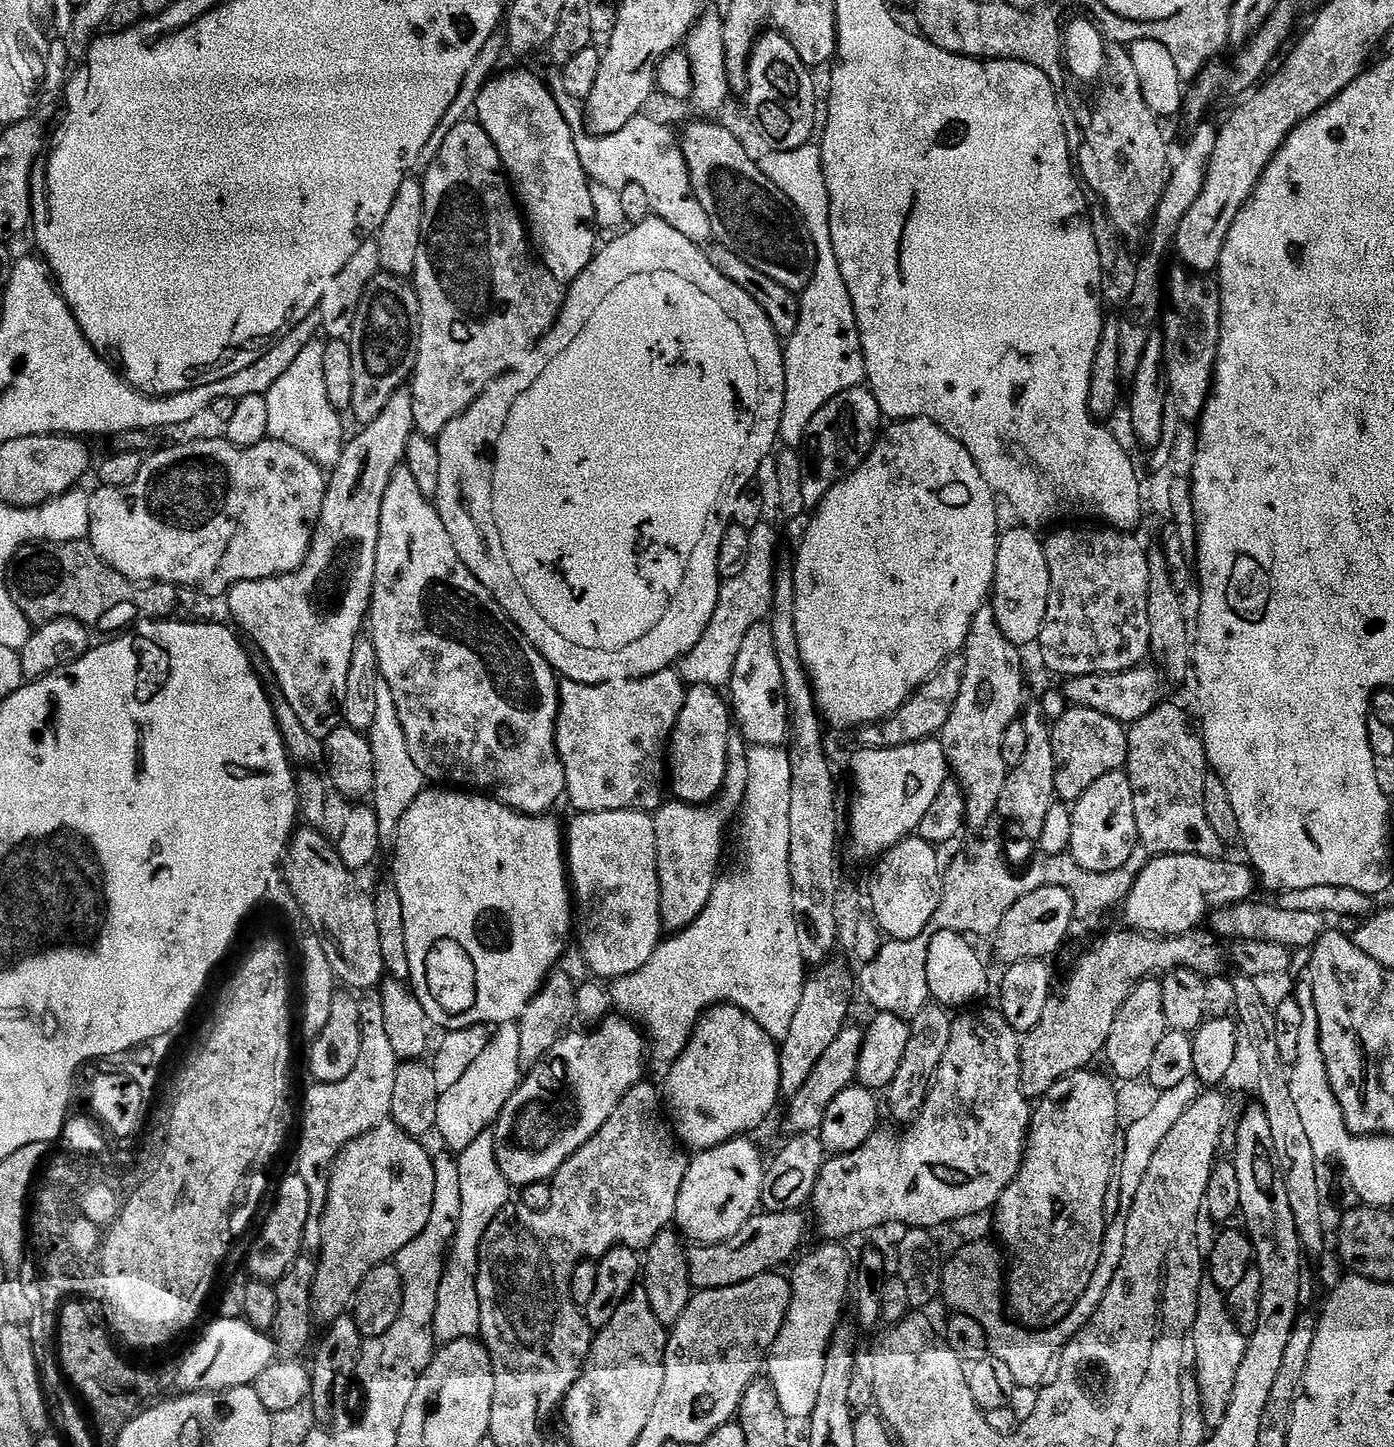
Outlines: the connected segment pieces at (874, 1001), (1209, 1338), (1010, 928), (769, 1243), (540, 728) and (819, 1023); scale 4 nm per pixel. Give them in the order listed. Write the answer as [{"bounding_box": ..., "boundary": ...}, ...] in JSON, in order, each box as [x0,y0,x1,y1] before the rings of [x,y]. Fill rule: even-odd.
[{"bounding_box":[860,926,937,1018],"boundary":[[[929,926],[916,939],[889,939],[878,955],[863,965],[860,974],[862,992],[878,1012],[892,1012],[905,1018],[917,1017],[922,1007],[929,1004],[931,994],[928,986],[928,950],[937,931]]]},{"bounding_box":[1196,1286,1248,1415],"boundary":[[[1213,1286],[1200,1289],[1200,1305],[1196,1315],[1196,1344],[1200,1344],[1200,1386],[1204,1387],[1204,1410],[1215,1415],[1216,1410],[1228,1402],[1228,1392],[1232,1392],[1234,1378],[1238,1378],[1238,1366],[1248,1349],[1245,1333],[1240,1333],[1238,1325],[1228,1313],[1225,1293]]]},{"bounding_box":[998,885,1075,961],"boundary":[[[1054,885],[1033,887],[1028,895],[1016,903],[1015,910],[1006,917],[998,933],[1000,952],[1005,956],[1005,961],[1052,958],[1074,926],[1074,906],[1075,898],[1066,889]]]},{"bounding_box":[688,1210,808,1290],"boundary":[[[800,1210],[767,1213],[764,1216],[765,1220],[760,1224],[760,1229],[745,1244],[693,1247],[688,1258],[693,1285],[700,1290],[725,1288],[746,1282],[755,1276],[761,1276],[763,1272],[779,1269],[779,1264],[786,1263],[804,1244],[804,1235],[808,1232],[804,1214]],[[736,1246],[737,1248],[732,1248]]]},{"bounding_box":[370,470,566,816],"boundary":[[[398,470],[393,473],[392,481],[388,484],[388,490],[384,495],[384,502],[382,508],[382,514],[380,515],[380,541],[376,547],[376,589],[372,592],[372,606],[370,609],[370,632],[372,628],[372,637],[370,637],[370,643],[374,649],[374,660],[380,670],[380,675],[383,676],[384,681],[387,682],[389,688],[392,689],[392,698],[394,701],[394,707],[396,712],[400,716],[400,725],[402,730],[406,734],[406,742],[408,743],[408,749],[410,754],[414,758],[414,762],[424,772],[425,777],[429,781],[432,780],[444,780],[448,779],[452,786],[463,786],[468,790],[475,790],[480,794],[487,794],[492,797],[493,800],[497,800],[498,803],[504,804],[507,808],[513,808],[515,812],[523,812],[525,816],[542,816],[551,813],[551,808],[559,802],[560,796],[565,795],[566,792],[566,767],[560,757],[560,752],[556,749],[556,718],[560,714],[560,686],[556,684],[557,671],[549,664],[548,660],[537,648],[532,645],[526,638],[526,634],[517,624],[512,621],[511,618],[504,612],[504,607],[500,605],[492,597],[492,591],[489,590],[485,584],[483,584],[474,573],[467,568],[466,562],[458,554],[458,550],[455,549],[454,542],[451,541],[450,534],[446,530],[446,526],[443,524],[442,518],[439,516],[435,503],[430,499],[429,493],[425,489],[420,488],[418,483],[415,482],[415,478],[407,470]]]},{"bounding_box":[780,968,848,1098],"boundary":[[[844,968],[838,970],[830,970],[828,972],[822,970],[809,979],[808,985],[805,985],[802,996],[802,1003],[797,1008],[796,1014],[791,1016],[791,1024],[786,1029],[784,1036],[786,1041],[780,1044],[780,1091],[781,1095],[786,1098],[797,1096],[803,1090],[806,1082],[813,1074],[818,1061],[830,1050],[837,1042],[838,1037],[846,1027],[848,1020],[845,1020],[848,1014],[848,1006],[846,1000],[848,998],[848,982],[845,979],[848,972]]]}]

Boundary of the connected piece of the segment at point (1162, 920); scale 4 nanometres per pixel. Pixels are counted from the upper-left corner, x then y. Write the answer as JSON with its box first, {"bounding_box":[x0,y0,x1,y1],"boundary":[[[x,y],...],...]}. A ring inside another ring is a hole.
{"bounding_box":[1122,854,1258,937],"boundary":[[[1167,854],[1149,859],[1127,889],[1122,905],[1123,923],[1134,932],[1151,933],[1157,937],[1181,936],[1197,931],[1199,924],[1203,920],[1205,923],[1217,908],[1247,901],[1256,884],[1258,888],[1257,873],[1247,863],[1235,864],[1228,859]]]}

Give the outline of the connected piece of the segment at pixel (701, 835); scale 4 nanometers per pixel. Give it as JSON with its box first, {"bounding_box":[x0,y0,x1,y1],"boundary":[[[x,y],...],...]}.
{"bounding_box":[654,754,750,930],"boundary":[[[744,754],[728,761],[728,777],[723,794],[711,806],[665,802],[656,809],[654,819],[660,854],[660,913],[668,930],[689,928],[710,902],[718,883],[720,859],[724,856],[724,835],[728,823],[741,811],[745,802],[750,766]]]}

